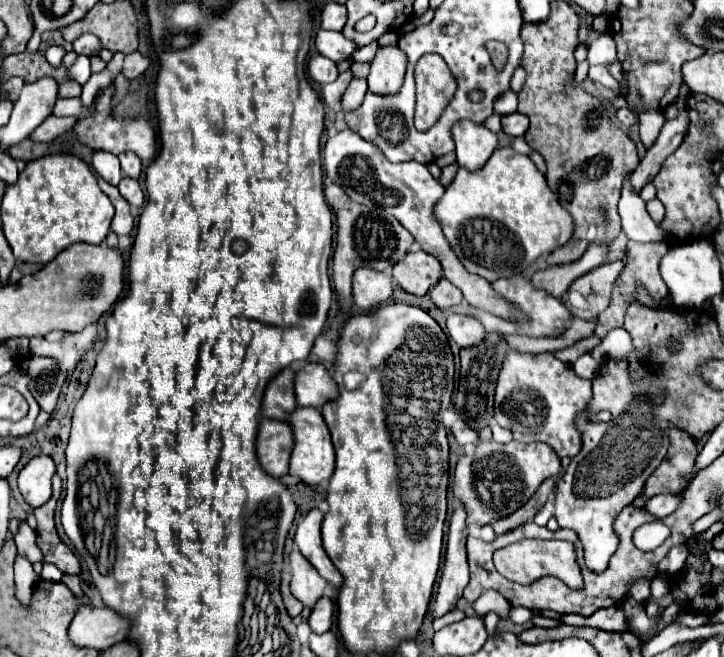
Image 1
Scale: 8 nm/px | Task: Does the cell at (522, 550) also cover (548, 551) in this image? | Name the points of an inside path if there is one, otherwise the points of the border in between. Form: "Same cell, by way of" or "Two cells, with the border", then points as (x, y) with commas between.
Same cell, by way of (535, 548)

